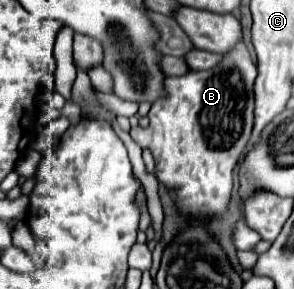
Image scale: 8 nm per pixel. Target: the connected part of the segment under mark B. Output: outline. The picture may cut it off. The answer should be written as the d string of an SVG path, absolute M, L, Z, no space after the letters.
M240 41L228 53L222 55L222 61L208 71L188 71L180 77L166 77L162 87L166 89L166 97L154 101L148 119L150 125L142 129L140 125L130 129L132 139L144 149L150 149L156 161L156 179L170 187L172 197L178 201L182 211L194 215L214 215L222 213L228 207L234 177L232 171L250 139L254 127L254 79L256 65L250 59L250 53Z

